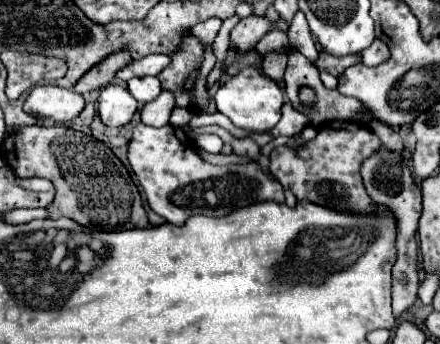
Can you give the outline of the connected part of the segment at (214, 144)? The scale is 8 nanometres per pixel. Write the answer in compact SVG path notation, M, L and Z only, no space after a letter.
M201 135L197 139L197 145L203 147L203 149L207 149L209 153L219 153L221 147L223 147L223 141L217 135Z

